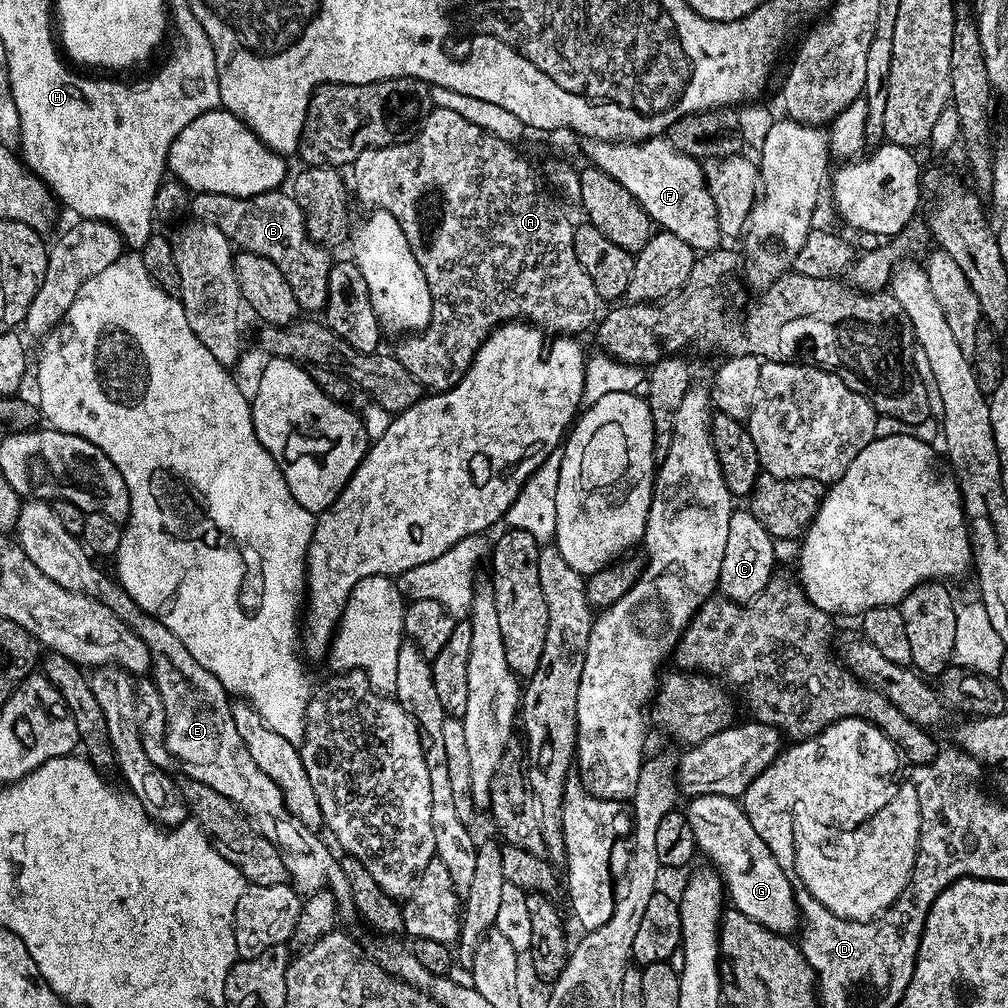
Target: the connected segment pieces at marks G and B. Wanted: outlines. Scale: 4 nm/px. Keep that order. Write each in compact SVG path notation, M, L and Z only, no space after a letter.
M693 796L687 803L686 815L694 830L696 847L712 859L709 860L711 867L720 873L731 907L735 911L746 914L746 918L754 918L754 922L766 926L766 930L781 934L792 934L792 931L795 933L802 924L800 907L796 905L796 888L785 865L775 860L770 846L766 846L764 837L758 834L758 830L754 830L754 826L750 826L749 816L744 813L743 807L730 796Z
M284 190L263 192L257 196L198 192L191 197L190 212L195 219L218 226L237 249L270 258L270 262L286 274L286 282L290 282L290 290L294 290L294 298L305 313L316 314L323 309L334 260L328 257L331 256L329 249L315 244L308 237L304 215L295 196Z

